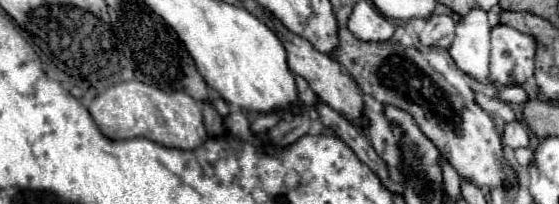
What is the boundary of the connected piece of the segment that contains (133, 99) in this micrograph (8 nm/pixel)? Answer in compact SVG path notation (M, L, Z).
M125 81L109 87L105 93L97 95L89 105L89 113L95 119L101 133L109 139L131 139L147 137L165 147L195 149L207 139L203 127L201 105L183 91L165 93L153 85L141 81Z

